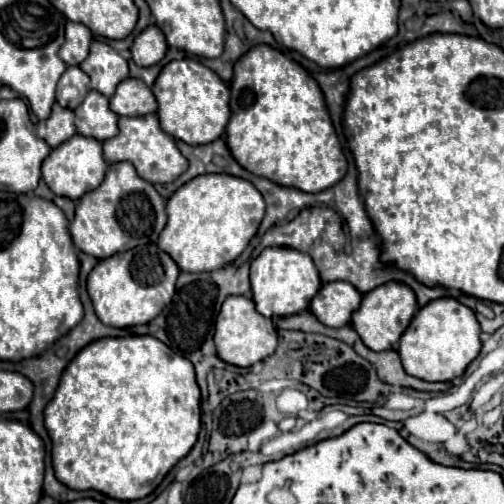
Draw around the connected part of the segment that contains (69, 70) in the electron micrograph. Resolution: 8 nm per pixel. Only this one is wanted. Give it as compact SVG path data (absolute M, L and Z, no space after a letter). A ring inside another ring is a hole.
M66 67L58 81L56 101L66 109L76 109L88 93L88 75L80 67Z

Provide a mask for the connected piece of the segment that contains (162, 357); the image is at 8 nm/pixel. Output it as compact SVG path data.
M152 335L96 339L96 341L88 343L84 349L80 349L76 353L76 357L64 369L60 383L58 383L58 389L56 389L52 401L44 409L44 423L46 423L46 429L48 429L50 439L52 439L52 467L54 467L56 479L60 483L68 485L70 489L78 489L78 491L94 489L94 491L100 491L112 499L118 499L118 501L142 499L142 497L150 495L160 485L164 475L176 465L178 459L182 459L194 447L194 443L198 439L198 433L200 433L200 389L198 389L196 379L194 379L192 363L188 359L172 353L162 341L158 341Z

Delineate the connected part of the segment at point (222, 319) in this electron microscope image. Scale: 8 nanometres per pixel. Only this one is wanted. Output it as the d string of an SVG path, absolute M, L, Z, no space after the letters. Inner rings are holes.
M230 295L222 311L218 313L216 319L216 333L214 333L214 343L218 349L218 357L230 365L236 367L250 367L256 361L262 361L264 357L272 355L276 349L276 329L272 325L270 317L264 317L256 311L254 301L246 295Z

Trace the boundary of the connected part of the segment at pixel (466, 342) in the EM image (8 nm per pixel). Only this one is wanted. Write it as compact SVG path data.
M440 297L416 311L410 325L398 341L398 353L404 369L424 381L458 379L468 363L480 353L480 325L472 309L452 297Z

